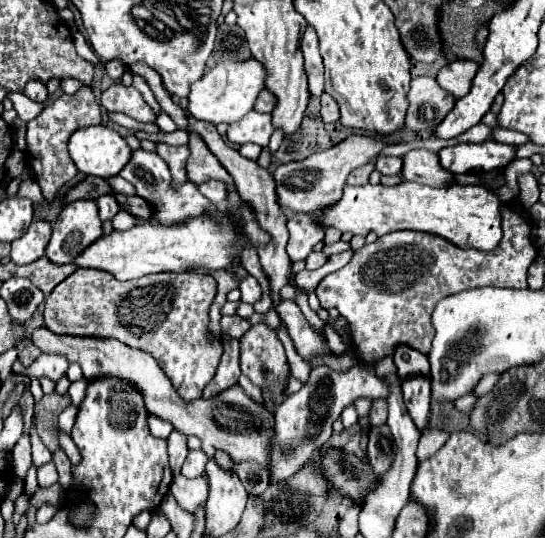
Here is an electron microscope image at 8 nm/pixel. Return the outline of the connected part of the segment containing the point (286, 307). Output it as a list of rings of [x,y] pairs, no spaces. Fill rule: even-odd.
[[[281,299],[277,305],[275,305],[275,311],[277,315],[281,317],[281,321],[285,323],[287,327],[287,333],[295,345],[295,351],[305,359],[309,361],[311,357],[319,355],[319,353],[329,353],[329,345],[327,341],[315,333],[309,323],[305,321],[303,313],[299,311],[299,307],[295,305],[295,301],[291,299]]]

